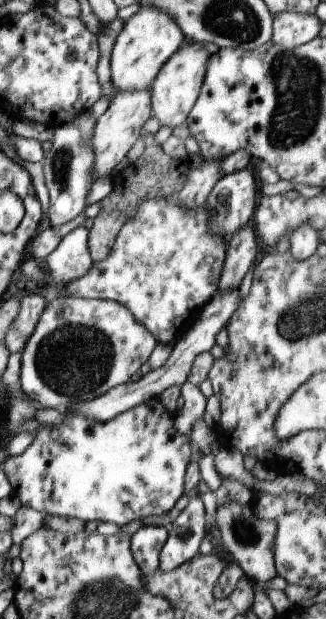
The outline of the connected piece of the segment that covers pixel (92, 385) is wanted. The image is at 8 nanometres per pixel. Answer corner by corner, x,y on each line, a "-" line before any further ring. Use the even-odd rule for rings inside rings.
56,296
44,309
34,333
21,353
21,389
41,407
54,408
65,414
72,402
92,401
113,387
130,382
140,367
149,360
156,344
152,332
136,321
127,307
116,301

